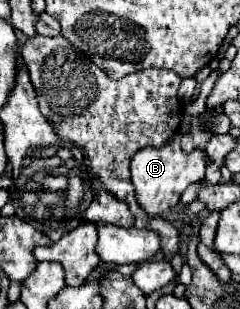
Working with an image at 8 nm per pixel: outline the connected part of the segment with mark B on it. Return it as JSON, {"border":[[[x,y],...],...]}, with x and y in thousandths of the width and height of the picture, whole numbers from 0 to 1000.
{"border":[[[733,430],[717,456],[683,463],[675,476],[600,476],[550,508],[550,599],[567,618],[567,650],[575,663],[625,696],[625,702],[667,702],[692,676],[733,670],[758,618],[825,592],[850,573],[858,547],[858,495],[833,482],[775,495],[750,476],[750,437]]]}

